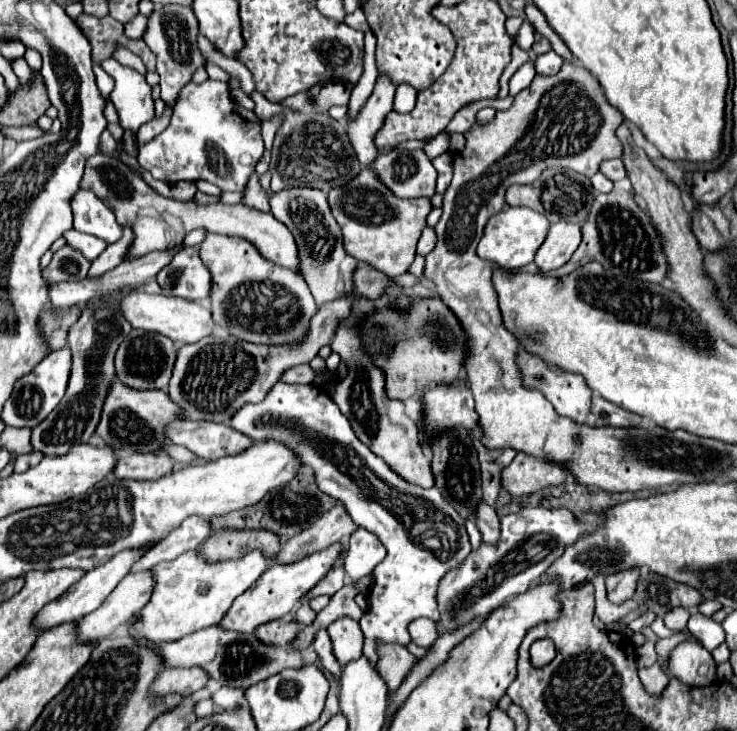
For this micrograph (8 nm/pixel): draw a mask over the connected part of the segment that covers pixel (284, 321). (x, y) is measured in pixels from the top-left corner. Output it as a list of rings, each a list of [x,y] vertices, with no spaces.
[[[209,233],[199,252],[211,272],[211,312],[215,324],[251,344],[281,346],[305,340],[309,322],[319,308],[307,282],[299,274],[265,260],[257,248],[243,238]]]

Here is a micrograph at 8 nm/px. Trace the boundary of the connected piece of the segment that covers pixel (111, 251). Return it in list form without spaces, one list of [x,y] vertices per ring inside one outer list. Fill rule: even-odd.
[[[125,226],[125,232],[121,236],[121,240],[117,240],[115,244],[109,244],[107,250],[91,264],[91,270],[89,270],[89,276],[97,276],[97,272],[107,272],[109,268],[121,264],[121,260],[127,256],[127,248],[133,244],[131,240],[135,238],[133,230],[129,226]]]

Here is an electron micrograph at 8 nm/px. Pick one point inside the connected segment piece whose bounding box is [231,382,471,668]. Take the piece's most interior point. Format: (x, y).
(424, 536)

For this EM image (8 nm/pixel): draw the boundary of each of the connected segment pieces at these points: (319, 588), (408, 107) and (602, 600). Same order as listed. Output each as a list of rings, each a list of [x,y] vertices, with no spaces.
[[[343,550],[343,556],[337,560],[337,564],[329,570],[329,574],[317,584],[317,586],[313,586],[305,596],[303,596],[303,600],[305,602],[309,602],[311,598],[315,598],[315,596],[321,596],[321,594],[335,594],[345,582],[345,570],[343,570],[343,558],[345,558],[345,550]]]
[[[399,84],[397,92],[395,92],[393,110],[399,114],[407,114],[415,108],[415,100],[417,100],[417,90],[411,88],[409,84]]]
[[[595,576],[591,580],[591,584],[595,586],[595,616],[599,616],[599,620],[603,624],[613,624],[617,620],[621,620],[627,612],[637,608],[637,602],[629,600],[625,604],[609,604],[607,596],[605,596],[605,578],[603,576]]]

